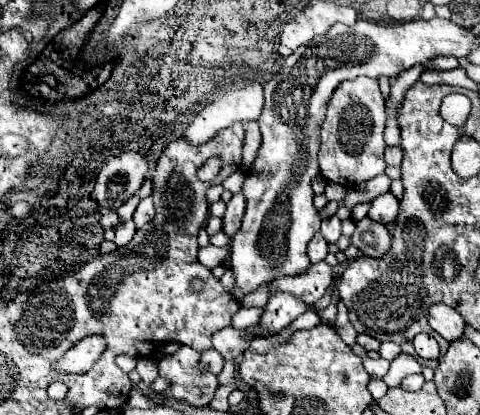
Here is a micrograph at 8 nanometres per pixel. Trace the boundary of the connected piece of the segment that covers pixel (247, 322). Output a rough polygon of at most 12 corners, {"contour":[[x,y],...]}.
{"contour":[[239,309],[231,327],[245,329],[259,321],[263,309]]}

